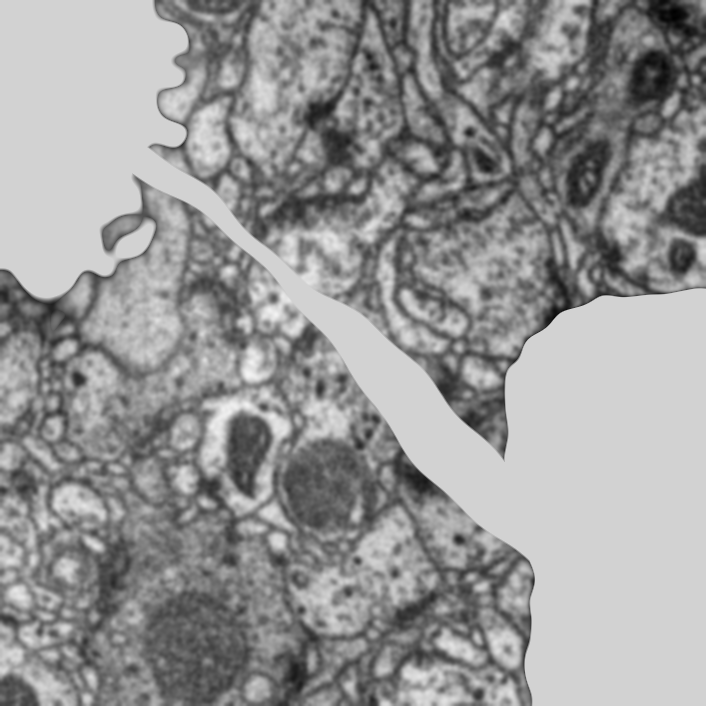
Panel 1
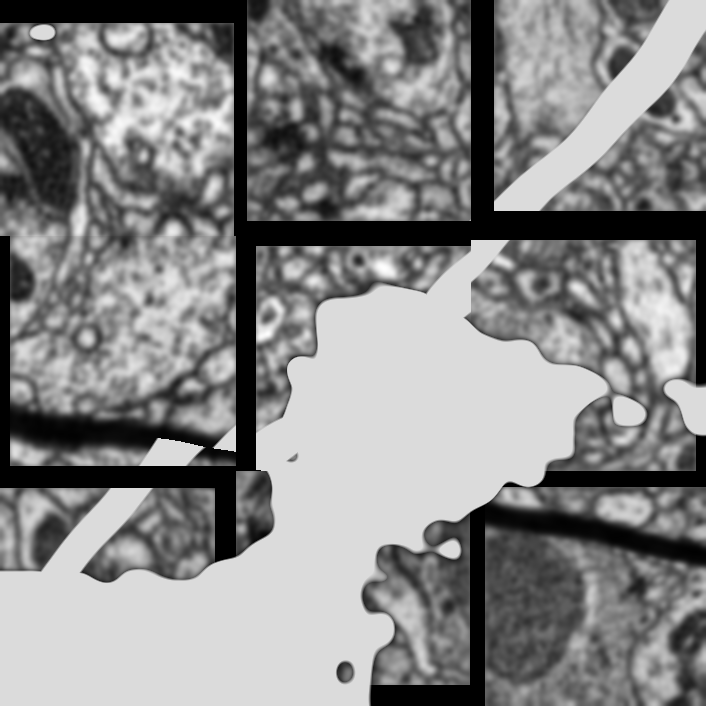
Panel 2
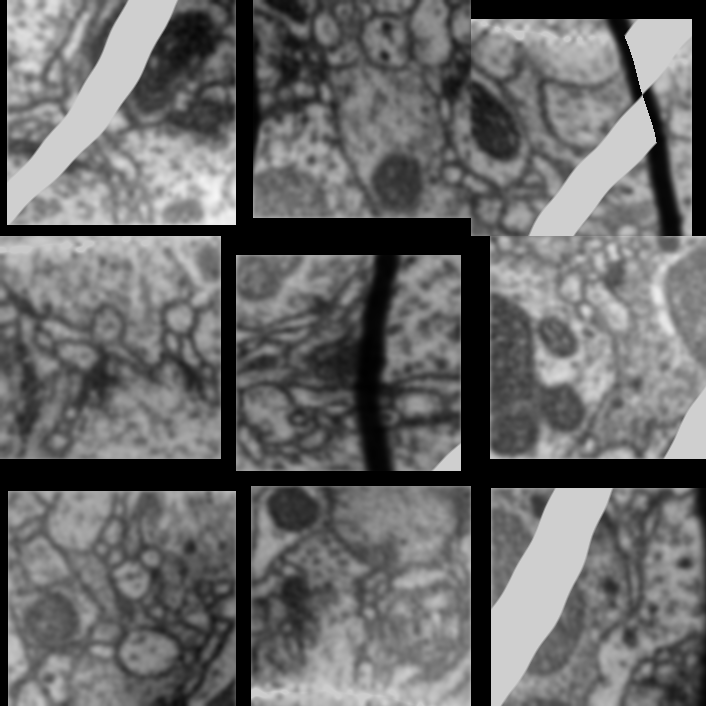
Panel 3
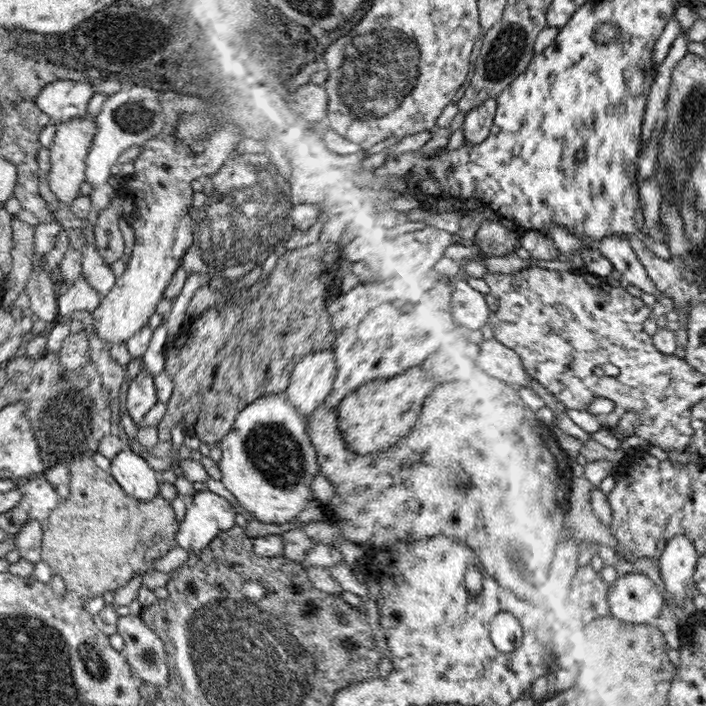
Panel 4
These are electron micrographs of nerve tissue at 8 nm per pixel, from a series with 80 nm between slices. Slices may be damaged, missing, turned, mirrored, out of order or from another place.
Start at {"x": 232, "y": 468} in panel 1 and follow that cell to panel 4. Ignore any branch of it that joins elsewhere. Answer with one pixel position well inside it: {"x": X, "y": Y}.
{"x": 263, "y": 469}

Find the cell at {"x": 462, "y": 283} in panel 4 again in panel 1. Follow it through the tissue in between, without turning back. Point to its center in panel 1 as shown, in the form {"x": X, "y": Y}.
{"x": 449, "y": 321}

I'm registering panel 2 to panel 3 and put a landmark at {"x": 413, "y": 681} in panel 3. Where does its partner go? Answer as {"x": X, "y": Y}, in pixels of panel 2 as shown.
{"x": 559, "y": 292}

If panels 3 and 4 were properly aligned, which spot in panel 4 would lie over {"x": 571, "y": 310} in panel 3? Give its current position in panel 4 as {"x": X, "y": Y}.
{"x": 106, "y": 637}

